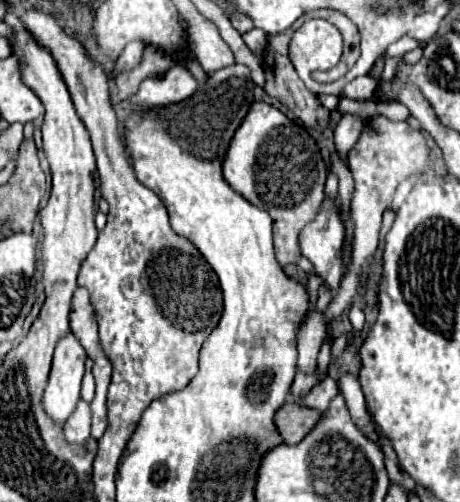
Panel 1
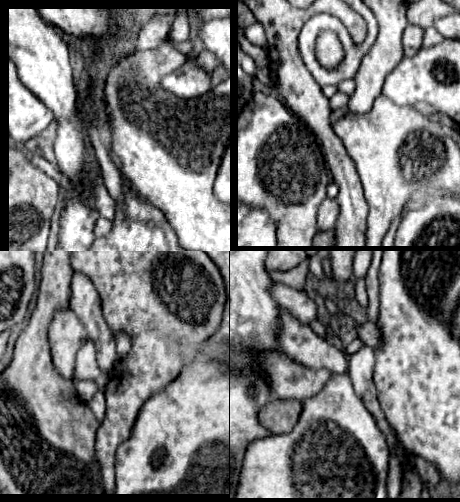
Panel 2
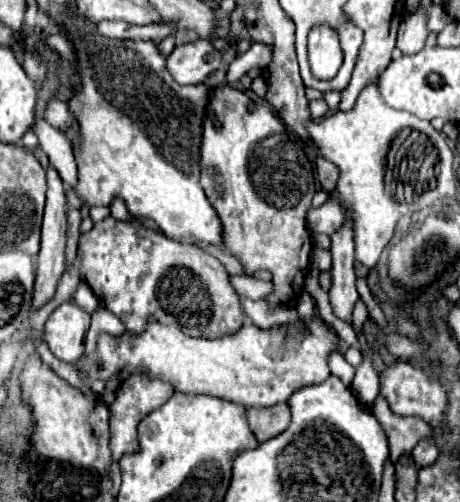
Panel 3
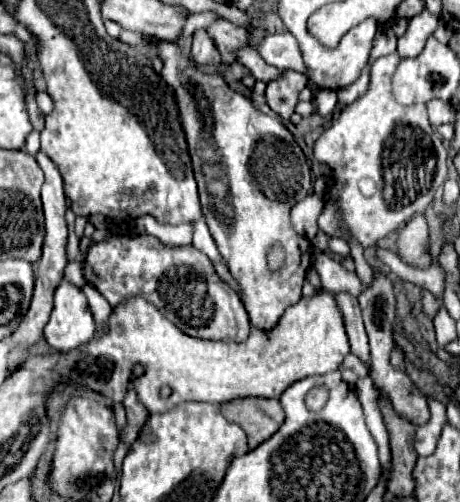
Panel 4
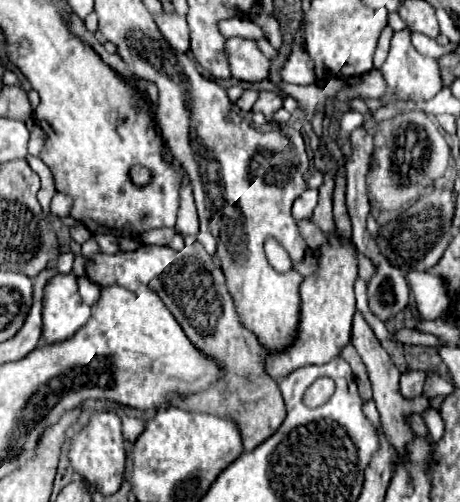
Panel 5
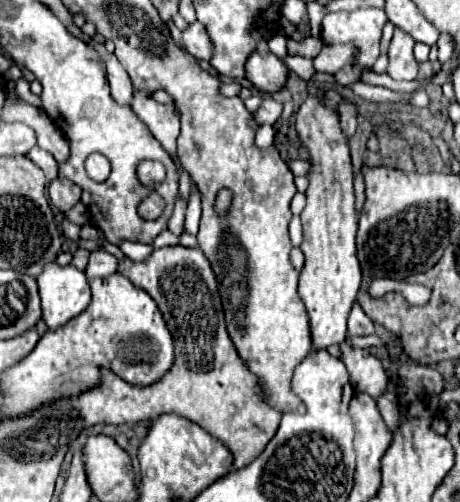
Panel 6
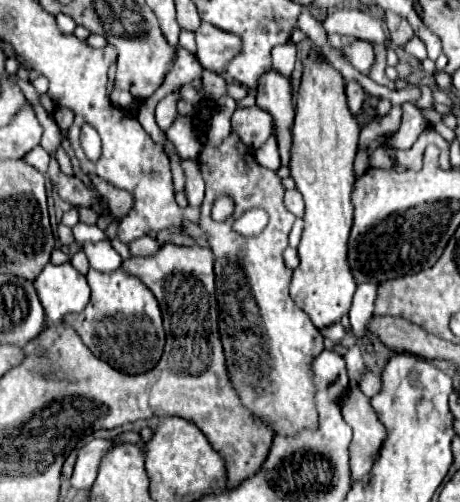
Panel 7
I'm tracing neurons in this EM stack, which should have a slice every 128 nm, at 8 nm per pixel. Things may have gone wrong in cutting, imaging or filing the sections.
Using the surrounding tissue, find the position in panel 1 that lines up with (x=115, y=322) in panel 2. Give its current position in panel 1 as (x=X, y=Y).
(x=117, y=330)

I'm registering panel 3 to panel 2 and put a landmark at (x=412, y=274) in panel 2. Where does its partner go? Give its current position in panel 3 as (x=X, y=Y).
(x=413, y=279)

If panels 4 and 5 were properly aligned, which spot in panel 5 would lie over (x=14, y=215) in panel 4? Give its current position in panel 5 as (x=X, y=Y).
(x=9, y=221)

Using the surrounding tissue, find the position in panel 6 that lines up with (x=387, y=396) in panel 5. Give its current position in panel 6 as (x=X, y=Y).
(x=382, y=402)

